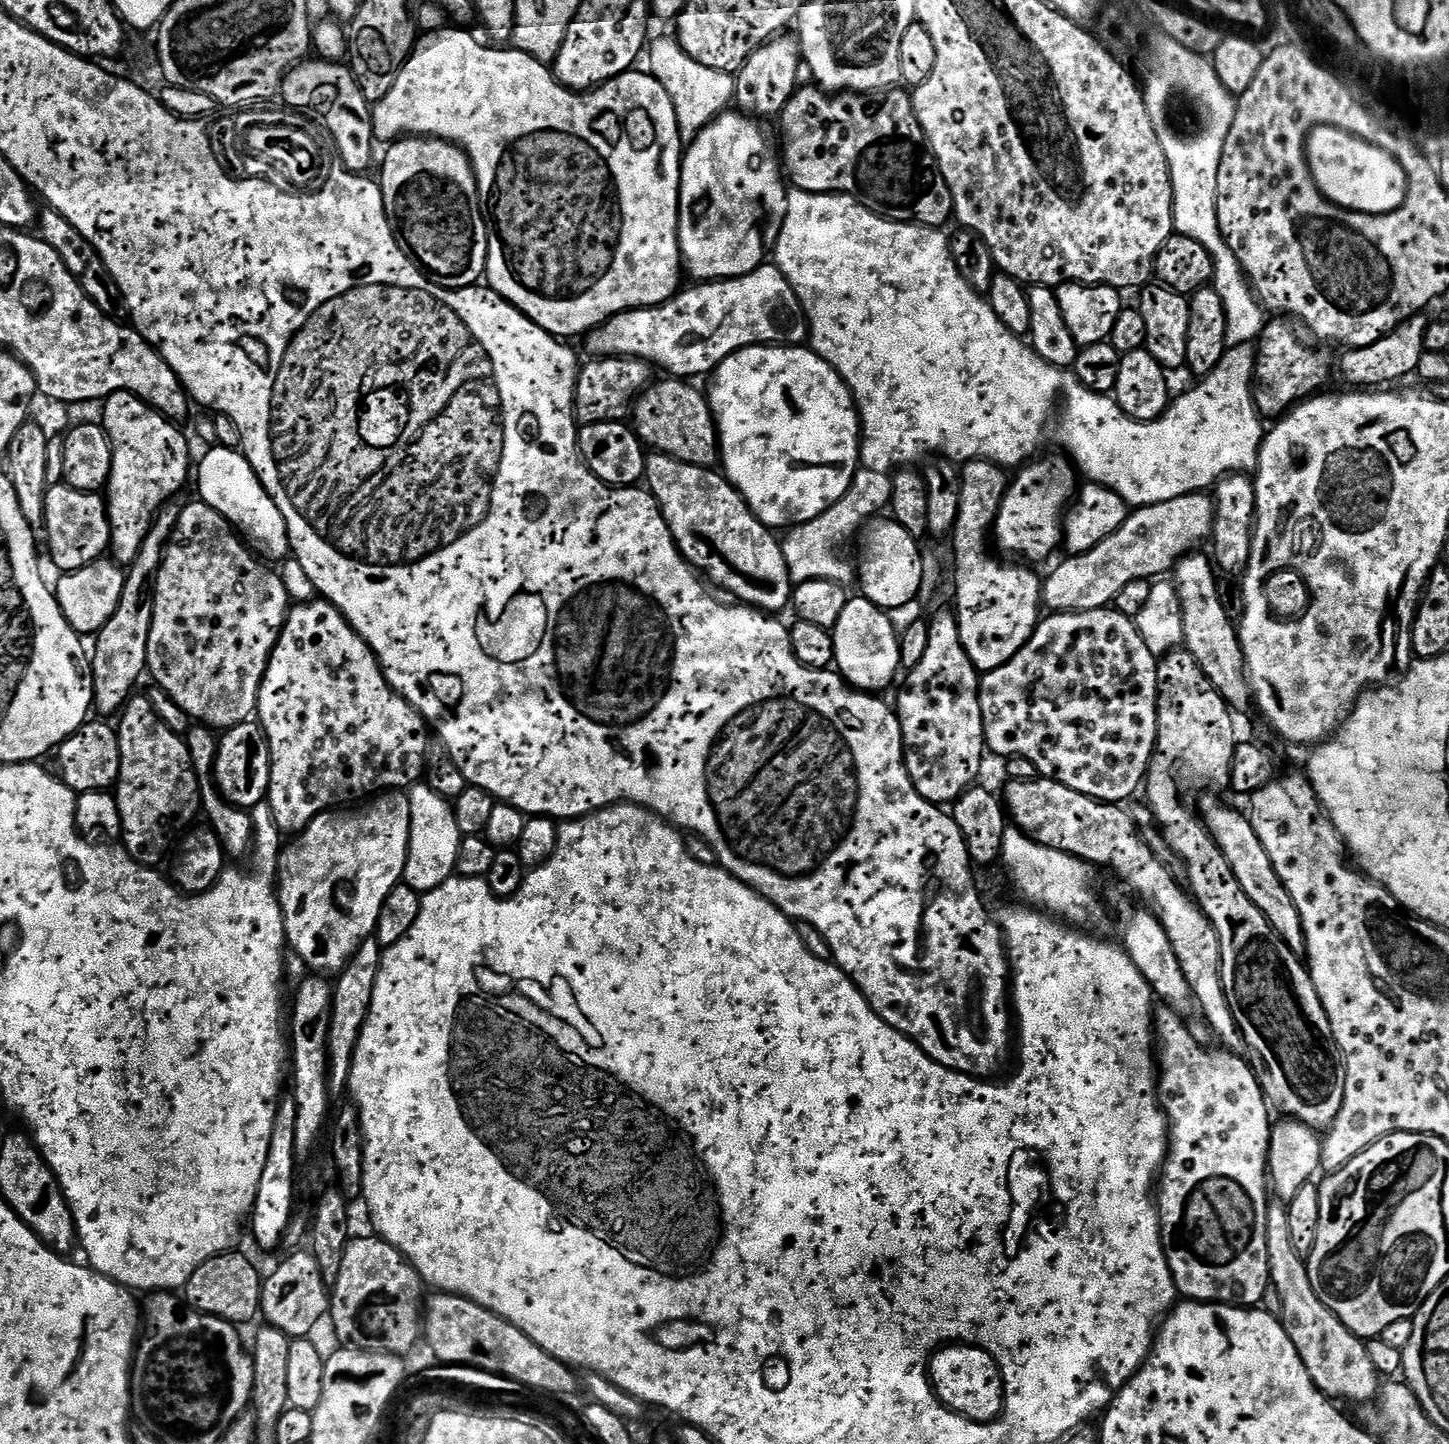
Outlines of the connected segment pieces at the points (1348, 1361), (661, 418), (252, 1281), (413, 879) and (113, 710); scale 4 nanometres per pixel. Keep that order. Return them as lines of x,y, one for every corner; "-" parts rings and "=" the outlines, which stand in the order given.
1272,1202
1266,1214
1266,1258
1270,1262
1270,1287
1278,1290
1278,1298
1282,1298
1279,1319
1286,1334
1290,1334
1290,1342
1294,1342
1294,1350
1298,1350
1298,1358
1302,1358
1310,1378
1325,1396
1336,1402
1349,1400
1352,1404
1375,1401
1382,1380
1374,1370
1374,1362
1370,1362
1367,1343
1353,1334
1334,1314
1334,1310
1330,1310
1330,1306
1326,1306
1326,1302
1314,1294
1314,1286
1310,1286
1308,1261
1305,1256
1298,1254
1290,1238
1287,1213
1288,1209
1283,1203
=
663,379
649,383
632,409
630,420
640,443
657,453
673,456
687,464
712,468
720,455
720,437
707,395
703,391
699,392
692,385
695,383
687,379
=
237,1250
220,1252
214,1258
202,1262
194,1274
190,1274
190,1282
182,1290
183,1299
194,1312
201,1312
214,1318
222,1318
226,1322
243,1326
251,1322
255,1316
261,1315
260,1299
264,1289
262,1272
248,1256
=
428,783
412,785
406,795
410,802
410,842
403,883
423,894
442,886
442,882
446,882
455,873
462,837
458,822
454,820
452,804
434,794
=
154,526
149,530
142,542
142,550
138,550
138,558
134,558
134,562
127,569
122,598
118,598
118,610
114,610
114,614
110,614
110,622
106,622
106,626
102,626
102,630
95,633
96,645
91,645
90,648
92,702
101,717
115,717
137,691
136,683
139,682
140,675
145,675
148,667
150,626
154,622
154,594
158,570
171,540
171,527

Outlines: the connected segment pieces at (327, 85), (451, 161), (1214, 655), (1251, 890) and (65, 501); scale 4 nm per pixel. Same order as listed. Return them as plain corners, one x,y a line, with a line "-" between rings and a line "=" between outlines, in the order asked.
305,59
296,65
295,68
288,69
288,74
284,78
284,83
280,85
279,95
284,96
284,100
289,109
308,110
304,108
313,108
310,112
311,119
315,120
325,132
328,133
335,151
338,153
338,160
343,167
350,172
367,173
368,167
372,164
372,144
374,137
372,134
372,110
358,82
352,76
351,67
345,66
340,62
333,62
331,59
324,60
=
401,138
384,156
378,183
382,190
386,218
401,248
412,257
420,273
443,288
471,288
485,275
488,266
488,224
480,207
476,175
463,148
448,140
=
1189,554
1176,565
1174,583
1182,606
1182,626
1184,627
1183,647
1202,666
1202,674
1222,694
1222,698
1240,714
1253,707
1252,683
1248,681
1248,668
1244,665
1244,655
1240,645
1237,625
1226,614
1219,597
1218,572
1207,555
=
1204,794
1198,804
1198,815
1207,826
1209,834
1214,838
1214,842
1226,854
1226,862
1230,862
1230,868
1234,870
1234,878
1238,878
1238,886
1246,890
1246,898
1254,902
1254,906
1271,910
1271,908
1294,909
1294,898
1282,886
1278,874
1274,870
1274,862
1270,862
1270,854
1266,854
1266,846
1254,834
1254,826
1247,815
1235,812
1228,804
1219,804
1215,800
1215,795
=
66,483
49,487
42,531
48,535
48,552
57,573
82,570
90,562
101,559
112,543
112,527
108,521
108,505
100,492
74,490

